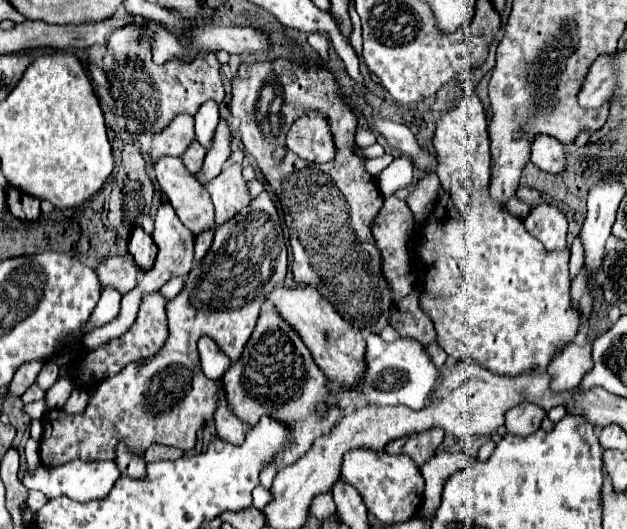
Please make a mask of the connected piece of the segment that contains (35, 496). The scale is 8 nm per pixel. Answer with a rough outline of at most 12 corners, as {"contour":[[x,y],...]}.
{"contour":[[31,490],[26,504],[38,512],[48,500],[42,492]]}

